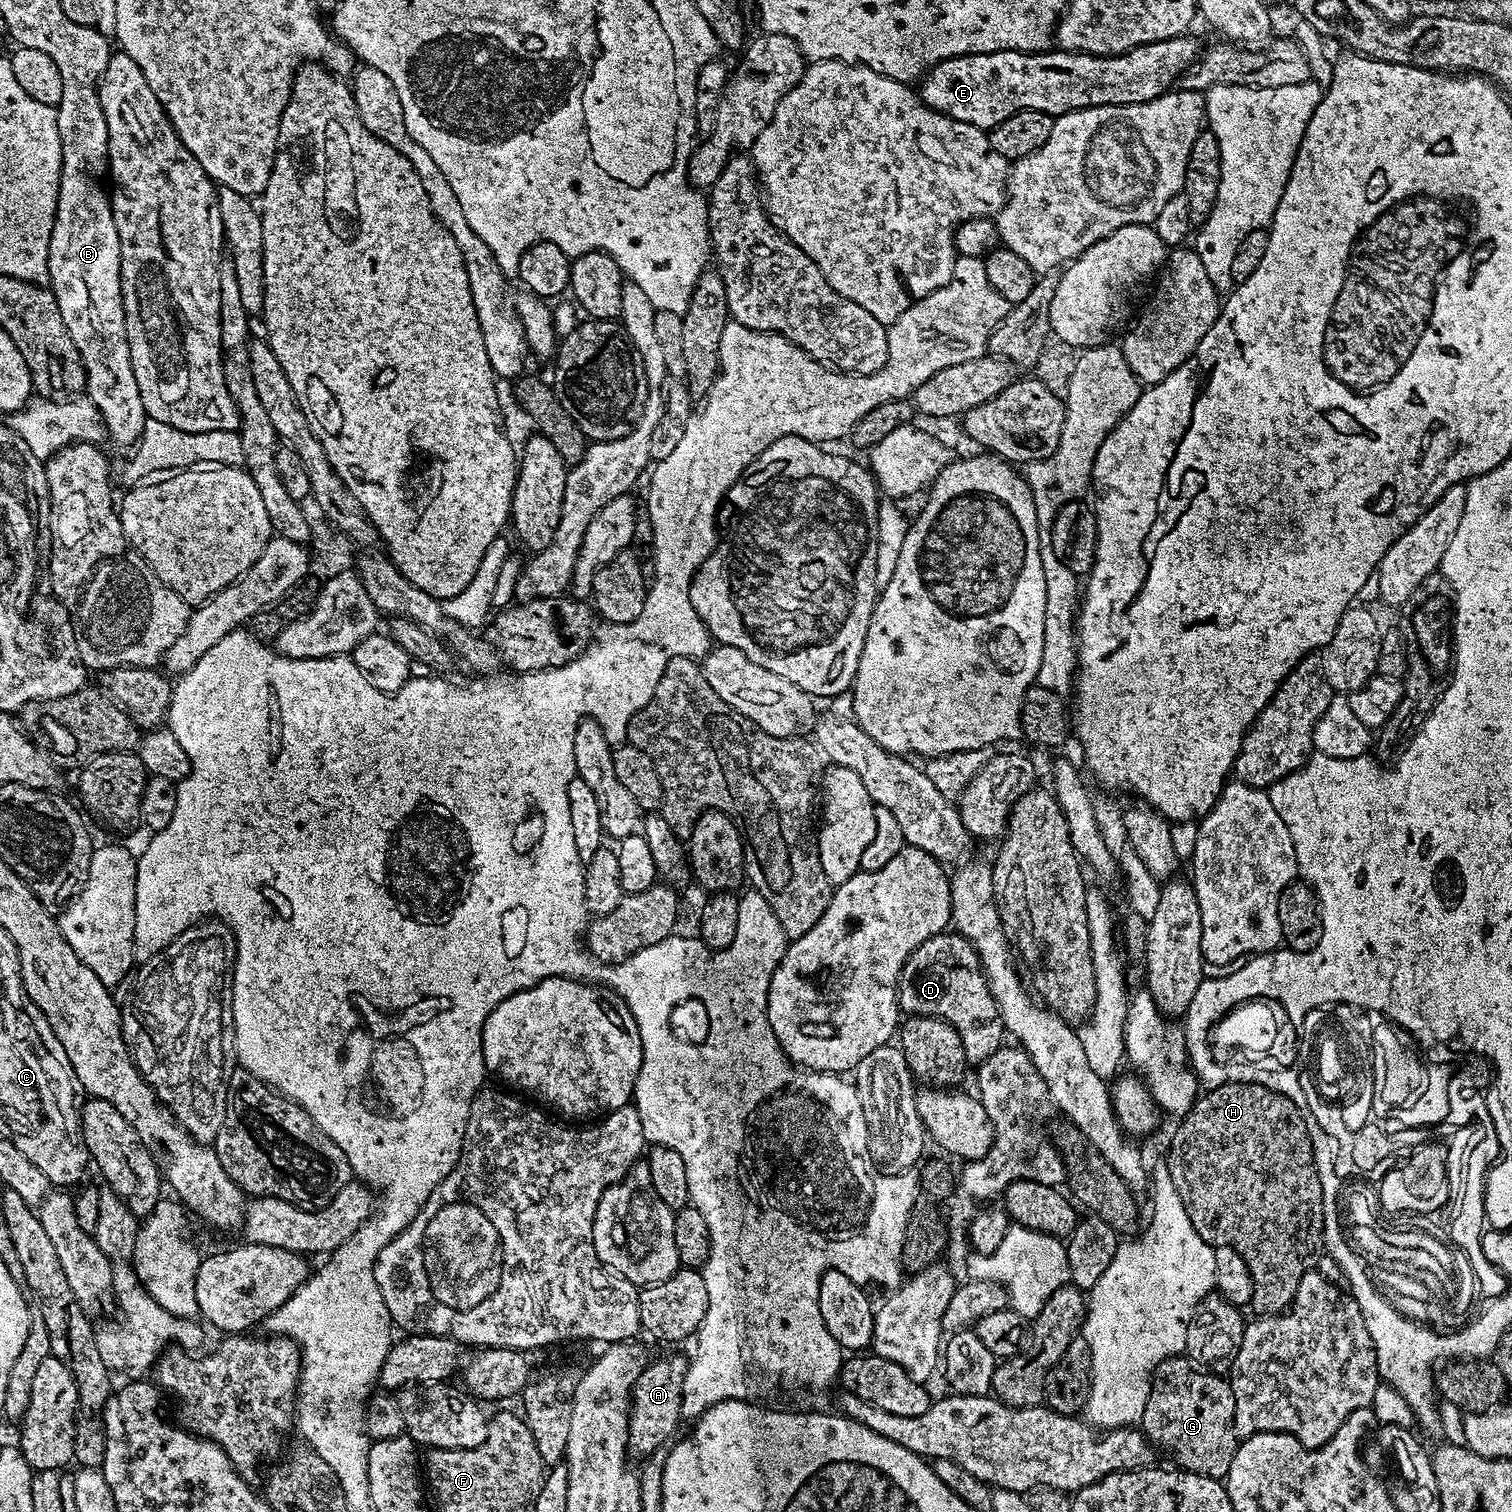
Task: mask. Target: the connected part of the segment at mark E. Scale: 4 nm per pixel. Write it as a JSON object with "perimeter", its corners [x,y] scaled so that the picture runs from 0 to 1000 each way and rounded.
{"perimeter":[[[784,22],[763,29],[756,29],[753,32],[748,32],[741,37],[721,37],[718,34],[703,33],[653,34],[644,37],[632,37],[617,42],[611,48],[607,56],[607,63],[610,71],[621,74],[622,77],[627,77],[634,82],[640,82],[643,86],[657,85],[674,74],[688,74],[690,77],[698,78],[716,71],[757,69],[772,61],[794,36],[793,28],[787,24],[788,23]]]}

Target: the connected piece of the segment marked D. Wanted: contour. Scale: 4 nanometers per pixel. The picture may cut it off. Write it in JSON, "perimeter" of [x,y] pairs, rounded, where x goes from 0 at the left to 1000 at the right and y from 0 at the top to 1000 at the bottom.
{"perimeter":[[[625,615],[601,631],[593,649],[593,661],[596,670],[601,672],[620,672],[628,676],[636,687],[641,704],[647,705],[665,690],[664,677],[648,639],[648,632],[632,616]]]}

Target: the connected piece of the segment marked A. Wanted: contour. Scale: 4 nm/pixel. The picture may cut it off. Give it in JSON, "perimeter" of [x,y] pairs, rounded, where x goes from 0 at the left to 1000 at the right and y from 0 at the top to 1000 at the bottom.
{"perimeter":[[[454,896],[437,897],[432,902],[427,901],[423,905],[418,917],[418,933],[415,935],[415,957],[423,964],[437,960],[442,954],[442,950],[451,942],[451,914],[454,914],[455,900]]]}

